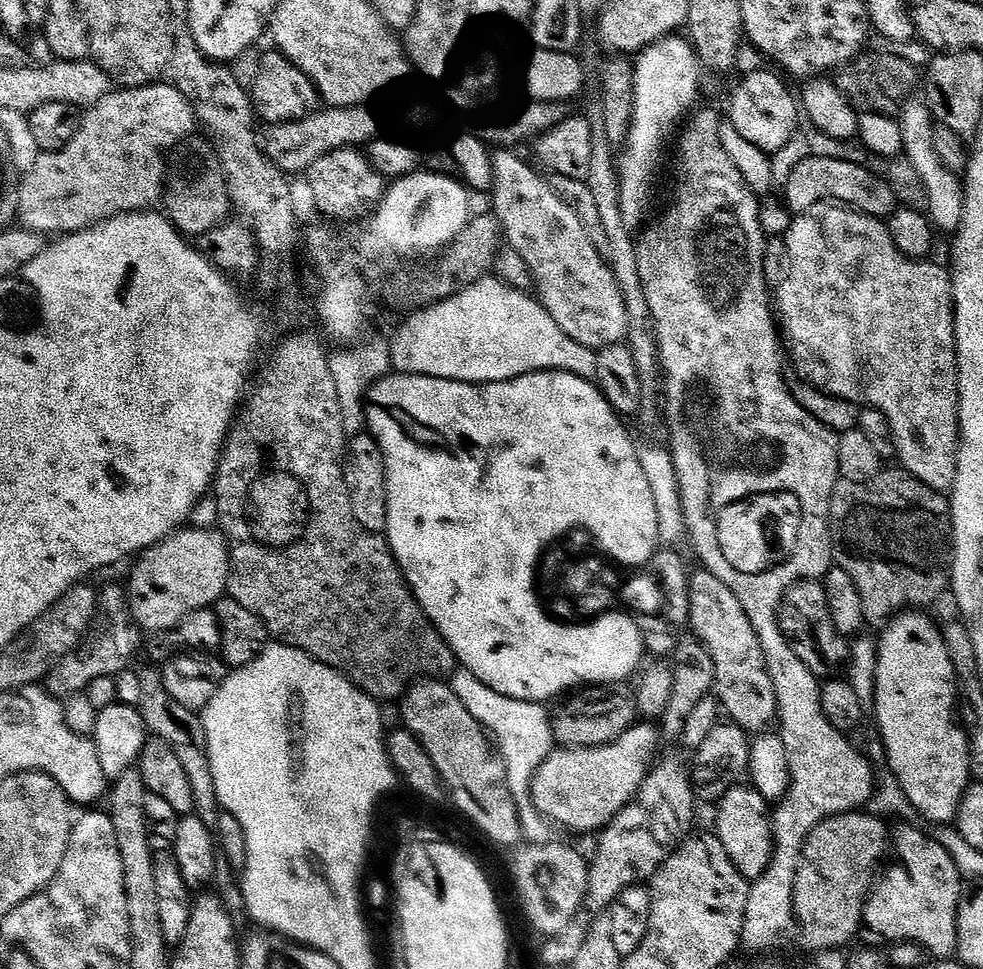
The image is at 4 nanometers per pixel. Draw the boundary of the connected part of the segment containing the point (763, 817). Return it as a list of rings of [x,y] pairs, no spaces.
[[[733,786],[720,797],[720,829],[718,835],[726,854],[736,864],[744,879],[751,882],[764,875],[768,861],[772,859],[774,841],[772,839],[772,817],[770,804],[751,786]]]

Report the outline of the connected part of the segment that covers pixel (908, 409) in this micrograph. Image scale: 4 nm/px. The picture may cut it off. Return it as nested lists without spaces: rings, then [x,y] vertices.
[[[831,202],[817,204],[807,210],[801,211],[793,219],[797,220],[789,226],[788,237],[784,240],[785,246],[788,247],[788,273],[780,284],[780,304],[778,300],[778,320],[782,325],[782,336],[786,341],[787,351],[788,348],[792,351],[795,375],[807,380],[815,388],[829,392],[831,396],[849,400],[857,406],[869,404],[870,407],[877,408],[888,419],[893,434],[904,440],[903,471],[918,478],[935,492],[947,493],[956,481],[956,455],[960,449],[960,367],[956,364],[956,299],[952,293],[951,271],[945,265],[943,268],[940,264],[932,264],[931,259],[906,258],[906,254],[902,254],[898,246],[894,246],[894,238],[890,238],[887,223],[875,220],[865,212]]]

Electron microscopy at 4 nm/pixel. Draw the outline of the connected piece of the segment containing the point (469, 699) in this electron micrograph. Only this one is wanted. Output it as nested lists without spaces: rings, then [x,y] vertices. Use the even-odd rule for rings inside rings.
[[[463,670],[453,672],[450,683],[454,694],[458,694],[462,706],[466,706],[466,710],[474,714],[476,721],[492,733],[492,739],[496,741],[497,748],[504,755],[508,785],[512,791],[516,809],[520,812],[521,821],[537,819],[538,813],[532,804],[532,779],[542,766],[544,759],[554,751],[552,727],[548,721],[549,709],[544,704],[531,704],[525,700],[506,698],[490,690],[490,686],[474,678],[474,674]]]

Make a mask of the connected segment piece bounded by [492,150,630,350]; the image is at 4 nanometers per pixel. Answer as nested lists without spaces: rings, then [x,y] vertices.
[[[512,150],[492,152],[494,197],[496,196],[494,215],[507,247],[522,254],[526,266],[530,266],[532,271],[532,283],[540,303],[548,311],[550,318],[554,318],[554,322],[562,326],[564,333],[574,338],[574,342],[593,350],[623,345],[629,336],[630,323],[628,303],[620,281],[604,259],[593,233],[581,222],[578,213],[563,200],[553,185],[551,188],[522,157],[515,156],[516,154]]]

